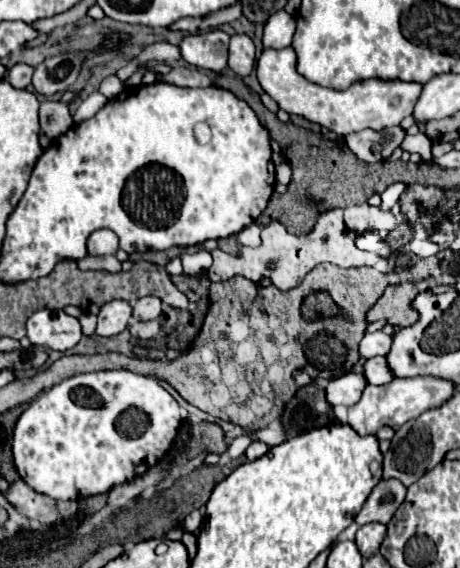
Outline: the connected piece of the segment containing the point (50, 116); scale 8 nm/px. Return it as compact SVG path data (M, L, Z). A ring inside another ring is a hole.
M44 101L40 105L40 129L54 141L74 125L74 117L66 103L62 101Z

